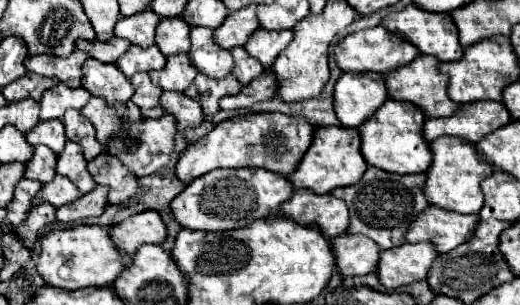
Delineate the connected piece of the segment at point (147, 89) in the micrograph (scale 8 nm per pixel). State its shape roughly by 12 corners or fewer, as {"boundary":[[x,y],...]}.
{"boundary":[[136,73],[132,101],[144,117],[160,119],[162,89],[148,73]]}

